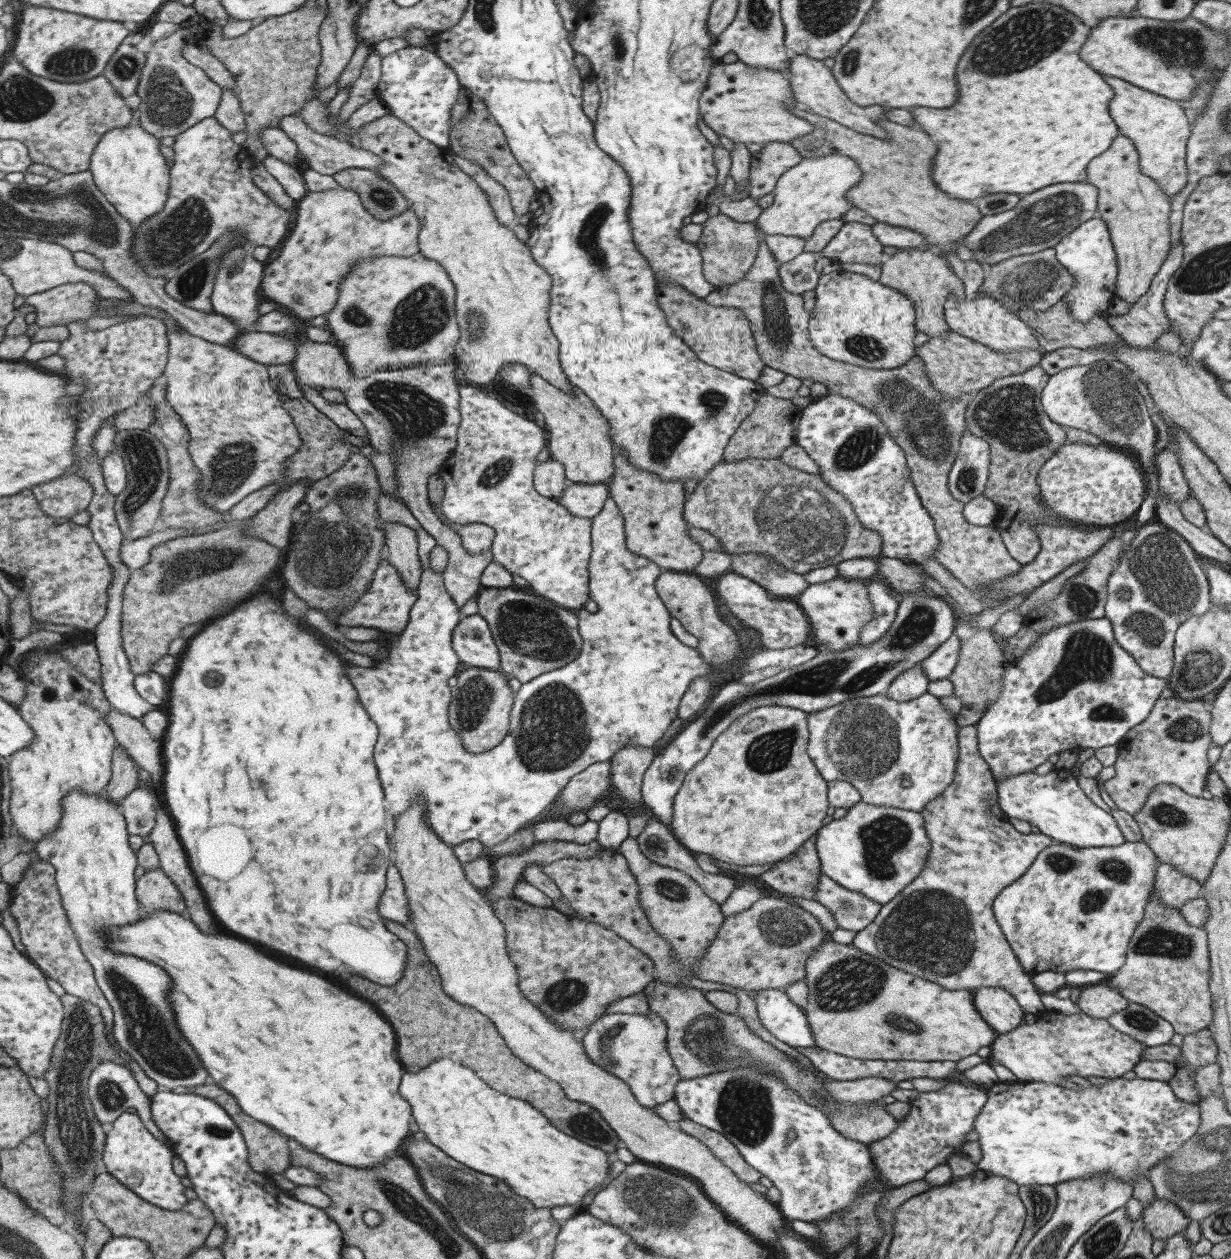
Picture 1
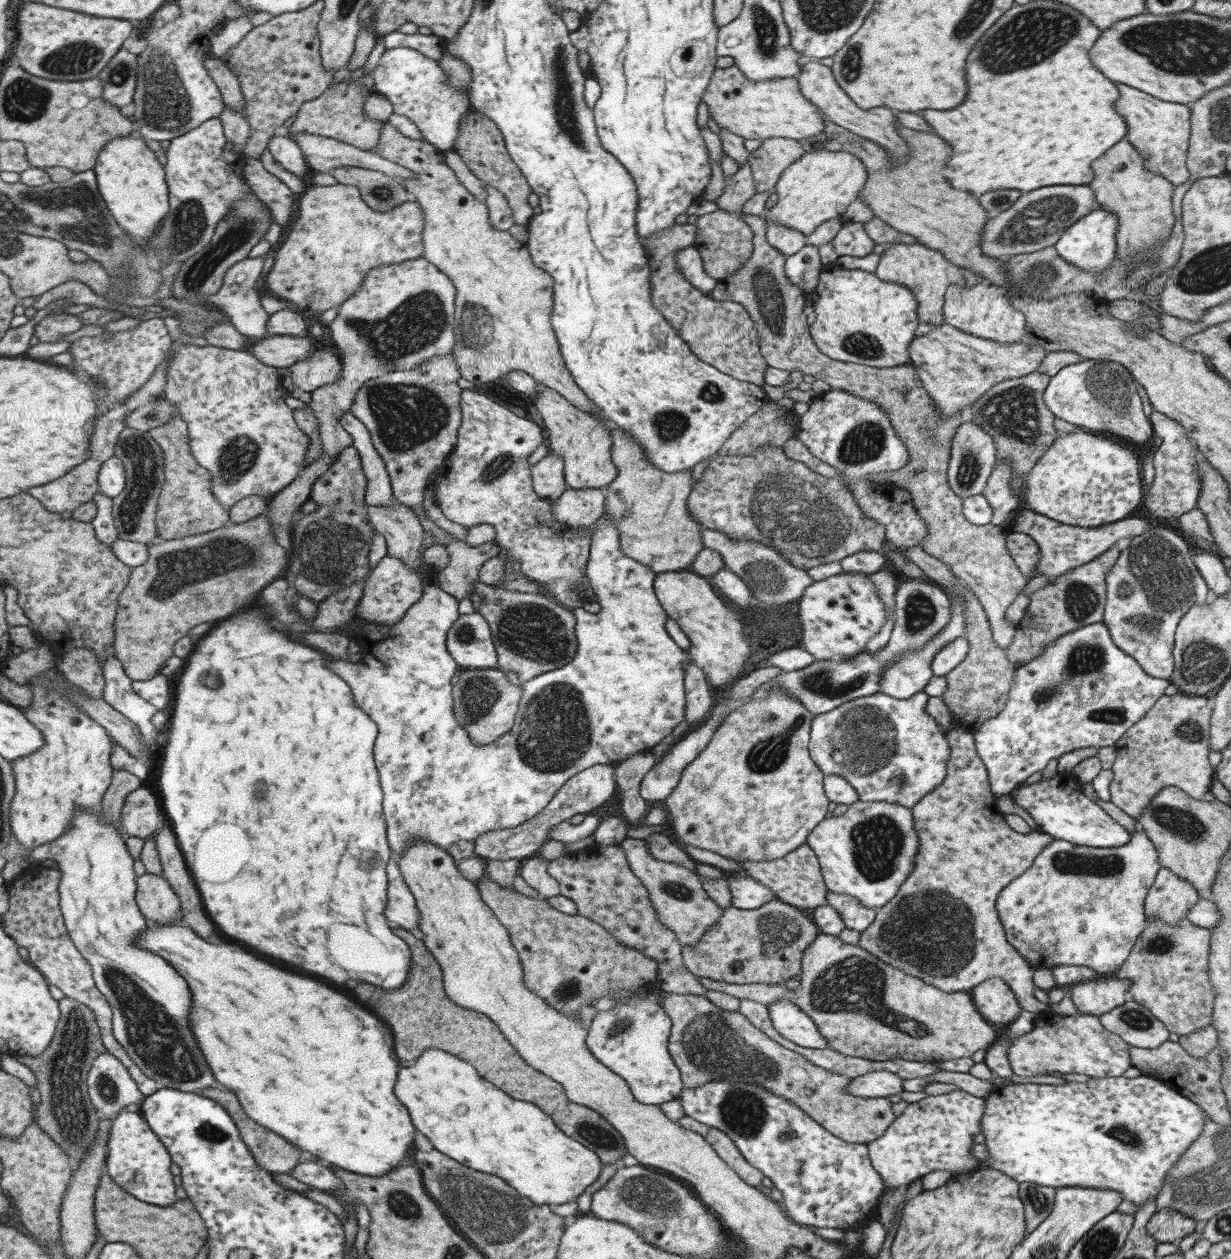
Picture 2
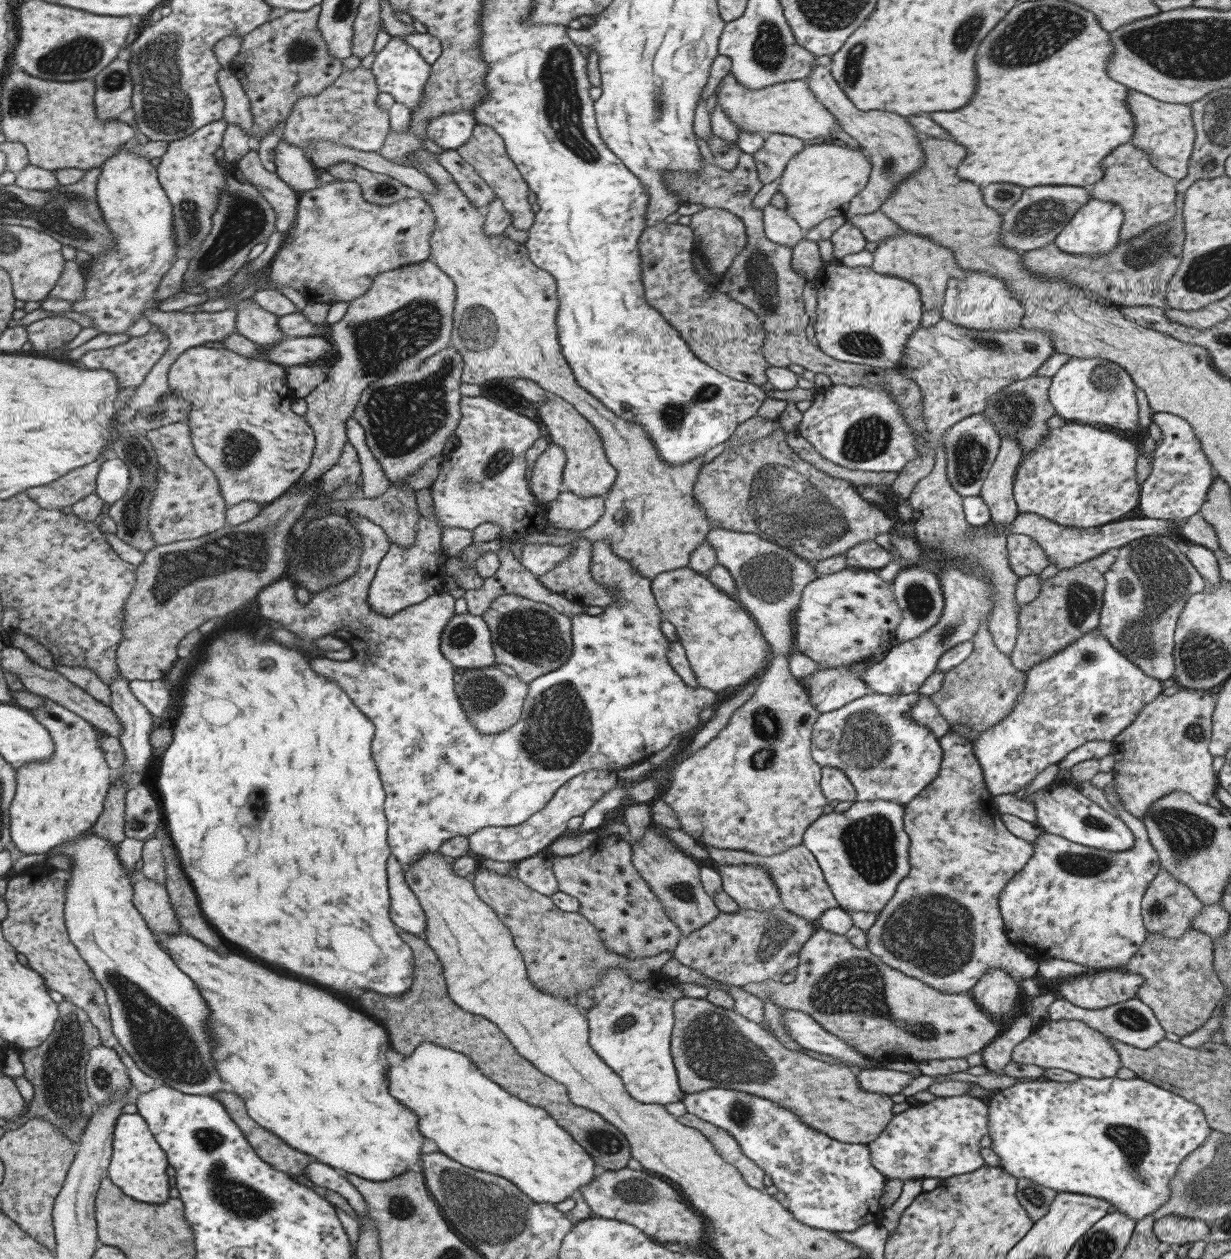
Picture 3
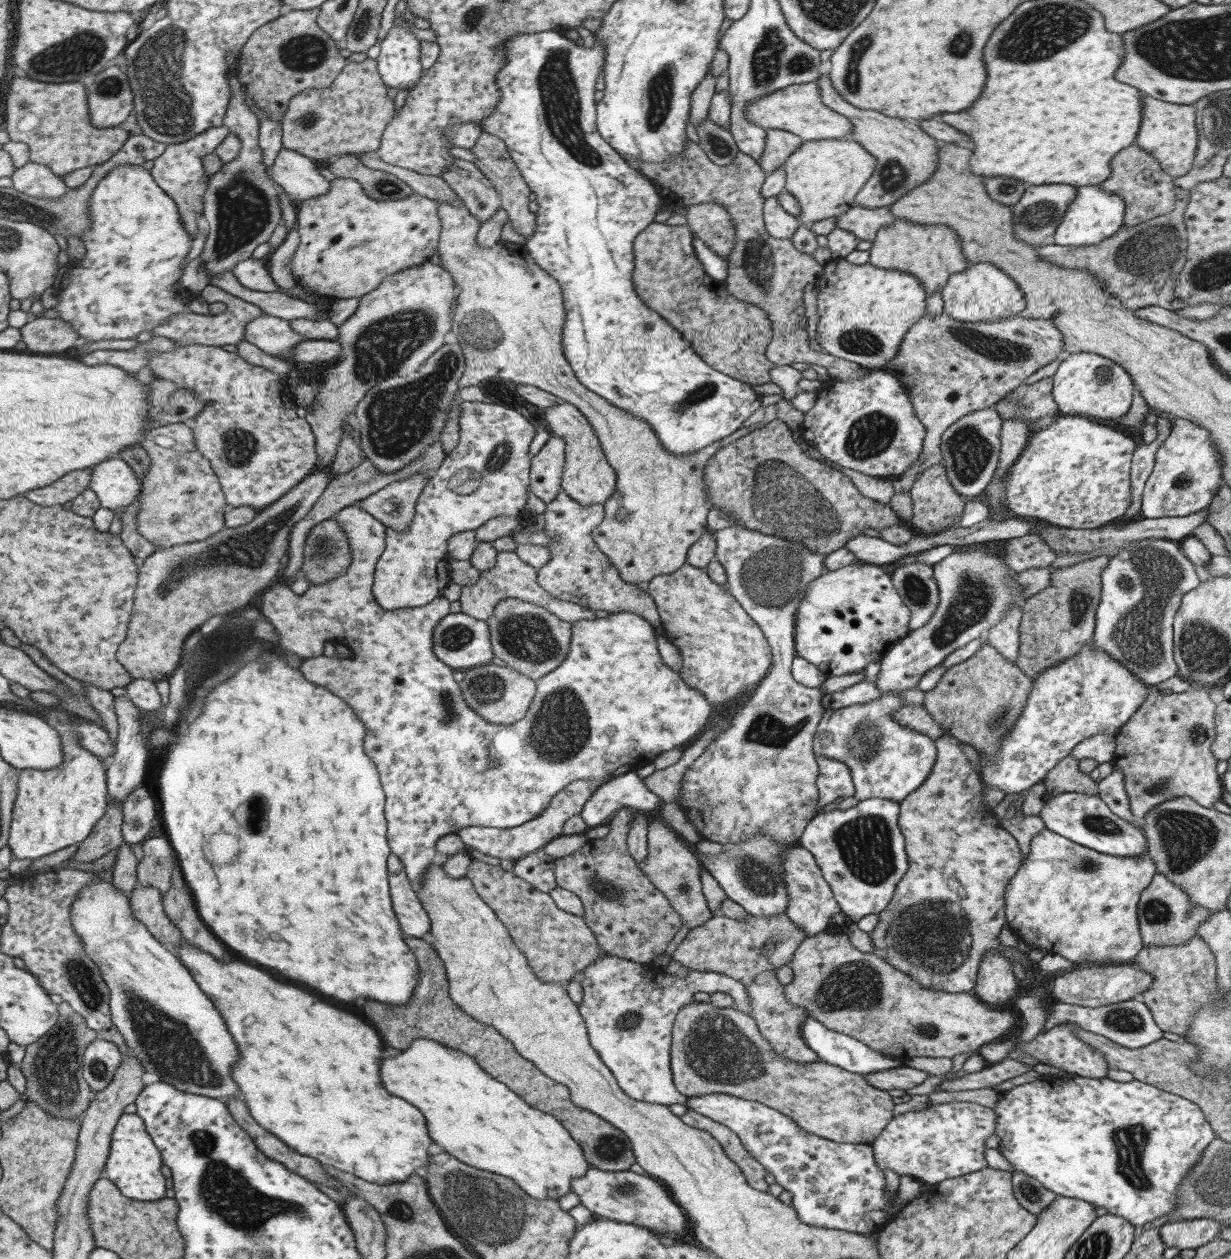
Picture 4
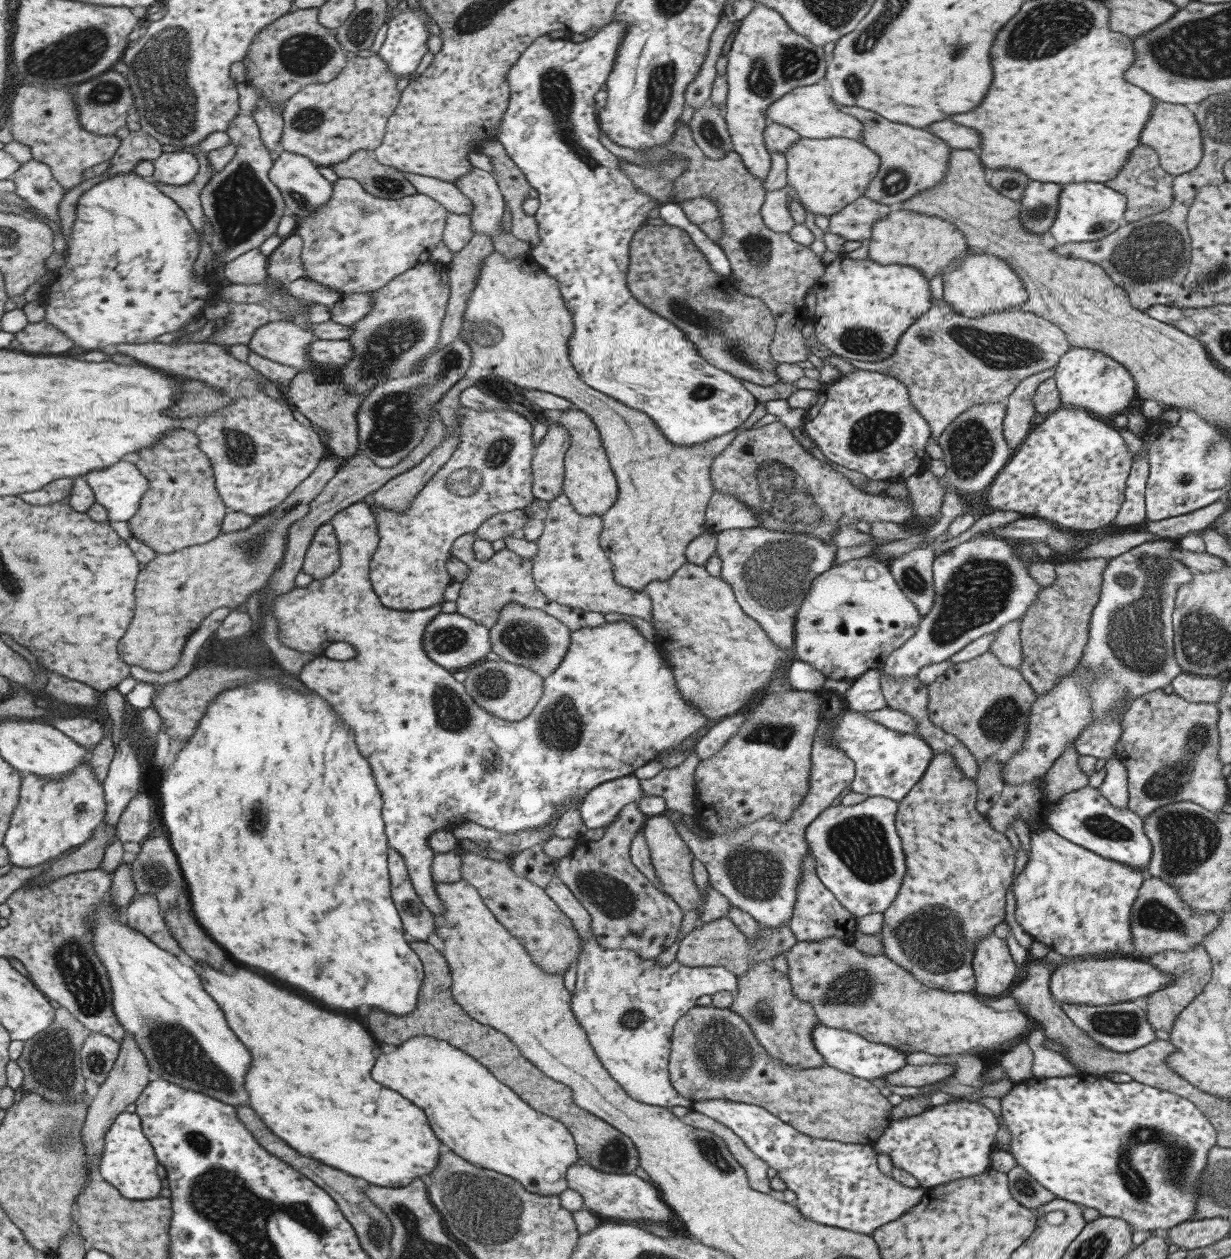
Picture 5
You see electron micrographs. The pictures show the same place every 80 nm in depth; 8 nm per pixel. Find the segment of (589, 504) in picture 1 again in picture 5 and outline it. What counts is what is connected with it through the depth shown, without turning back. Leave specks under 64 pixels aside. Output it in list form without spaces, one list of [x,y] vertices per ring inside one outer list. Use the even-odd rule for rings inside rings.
[[[562,493],[551,500],[541,516],[542,532],[535,542],[536,555],[531,560],[534,585],[545,598],[556,604],[601,614],[615,612],[638,616],[645,622],[652,622],[651,602],[643,590],[635,592],[635,589],[615,582],[612,564],[599,548],[601,519],[599,515],[583,516],[575,512]]]

